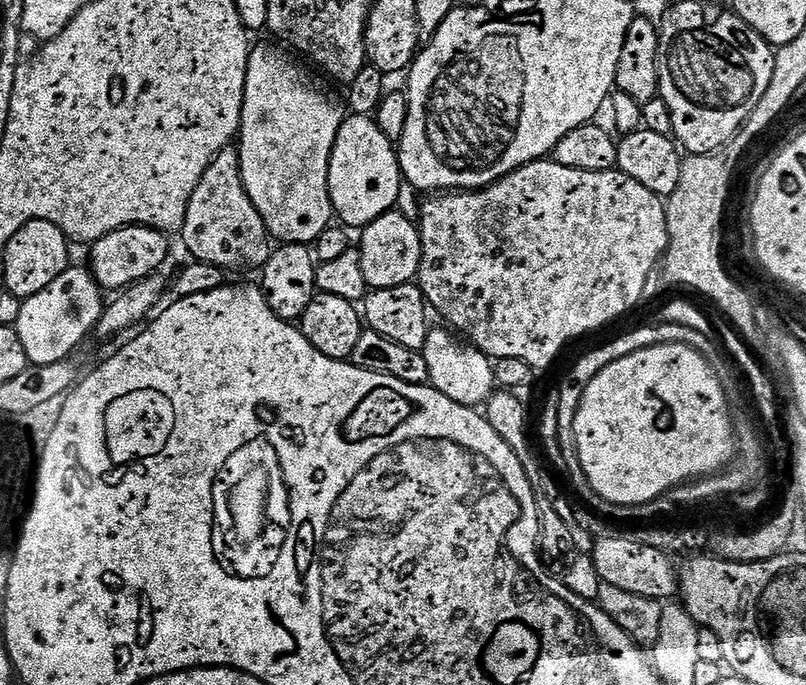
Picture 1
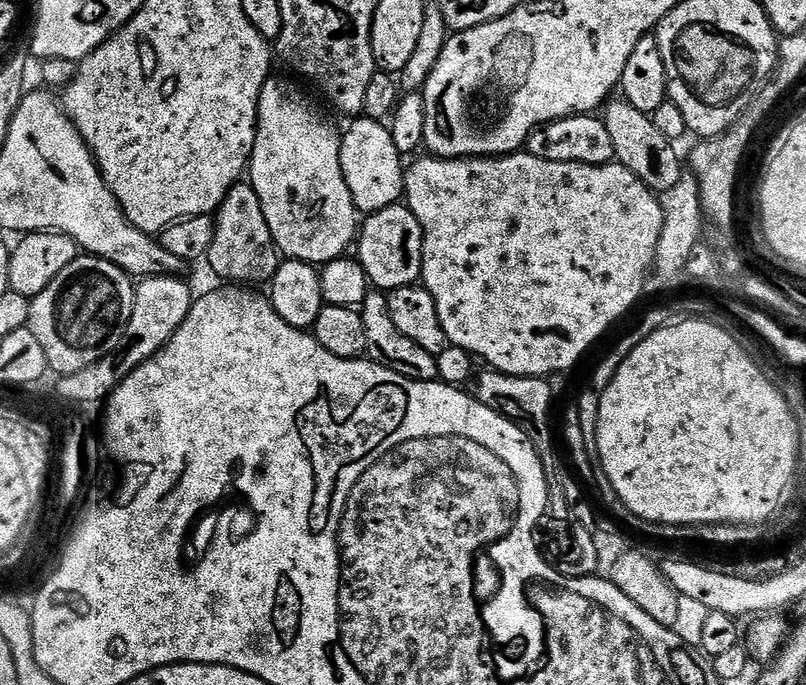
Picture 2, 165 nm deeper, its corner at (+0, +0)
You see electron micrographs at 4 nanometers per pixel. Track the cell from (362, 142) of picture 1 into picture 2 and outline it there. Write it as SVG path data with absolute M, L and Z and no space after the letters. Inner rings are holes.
M356 118L340 137L340 165L357 213L371 214L389 208L404 194L405 161L394 146L392 129L387 123Z

